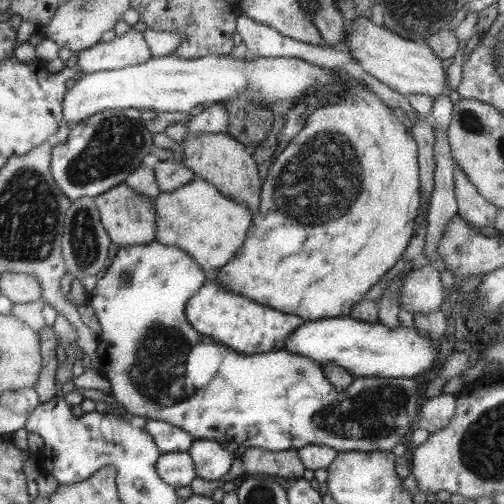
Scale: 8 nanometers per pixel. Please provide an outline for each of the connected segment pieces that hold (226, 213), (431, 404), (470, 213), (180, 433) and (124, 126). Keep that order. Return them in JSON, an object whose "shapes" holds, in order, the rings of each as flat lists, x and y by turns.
{"shapes":[[[197,177,176,190,161,192,154,199,154,208,157,242,180,248,202,267,205,274,230,262,246,241,253,220,248,205,226,197,213,184]],[[448,393,425,400,425,404,419,410,418,429,435,433,446,428,456,412,456,402,457,397]],[[454,162,454,184,458,214,462,219,476,227,492,227,498,207,488,202,469,181,466,173]],[[146,420,143,427,150,433,161,453,188,452,195,438,180,427,160,420]],[[141,109,103,110,71,126,66,140,54,144,52,176,70,202,87,196,96,198,113,186,125,182,142,166,142,158,155,152,153,135,141,117]]]}

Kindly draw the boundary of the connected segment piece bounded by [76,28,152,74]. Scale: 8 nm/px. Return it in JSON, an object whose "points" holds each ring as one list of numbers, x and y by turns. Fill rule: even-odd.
{"points":[[132,28,108,43,98,42,79,51,76,66,82,74,88,74,140,64,150,58,152,53,143,33]]}

